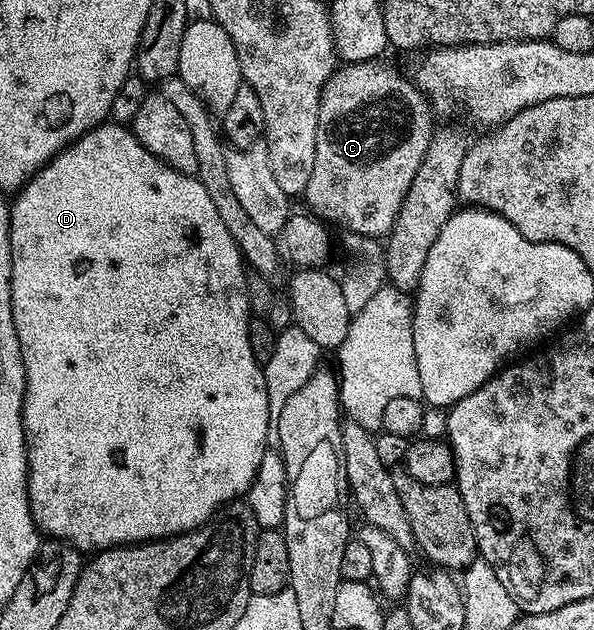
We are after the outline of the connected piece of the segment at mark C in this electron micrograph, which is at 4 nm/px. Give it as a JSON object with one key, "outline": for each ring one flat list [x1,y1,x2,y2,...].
{"outline":[[383,60,340,65,325,84,321,96,317,160,313,160,313,172,305,191,306,209,316,219,328,223,343,221,352,234,376,240,390,234,401,212,405,192,409,192,409,184,413,184,413,176,417,176,417,168,425,160,425,148,429,148,431,135,437,129,436,123,431,123,431,109,432,103,414,81,386,66]]}

